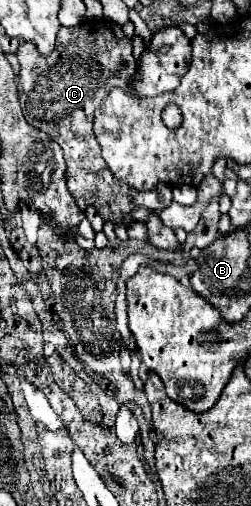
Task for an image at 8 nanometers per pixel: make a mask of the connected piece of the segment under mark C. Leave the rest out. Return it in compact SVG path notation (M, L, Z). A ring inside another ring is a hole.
M86 20L74 30L62 28L56 38L56 48L48 58L42 58L30 42L22 42L16 56L20 62L16 84L22 114L32 128L44 128L50 138L62 146L68 166L68 190L72 192L76 206L80 210L94 206L104 220L112 220L114 224L122 218L122 214L130 214L136 206L162 212L172 202L172 188L160 184L160 192L140 192L114 178L100 156L100 146L92 132L92 114L110 88L119 87L128 95L139 98L131 87L136 71L132 42L124 36L122 28L108 20Z

